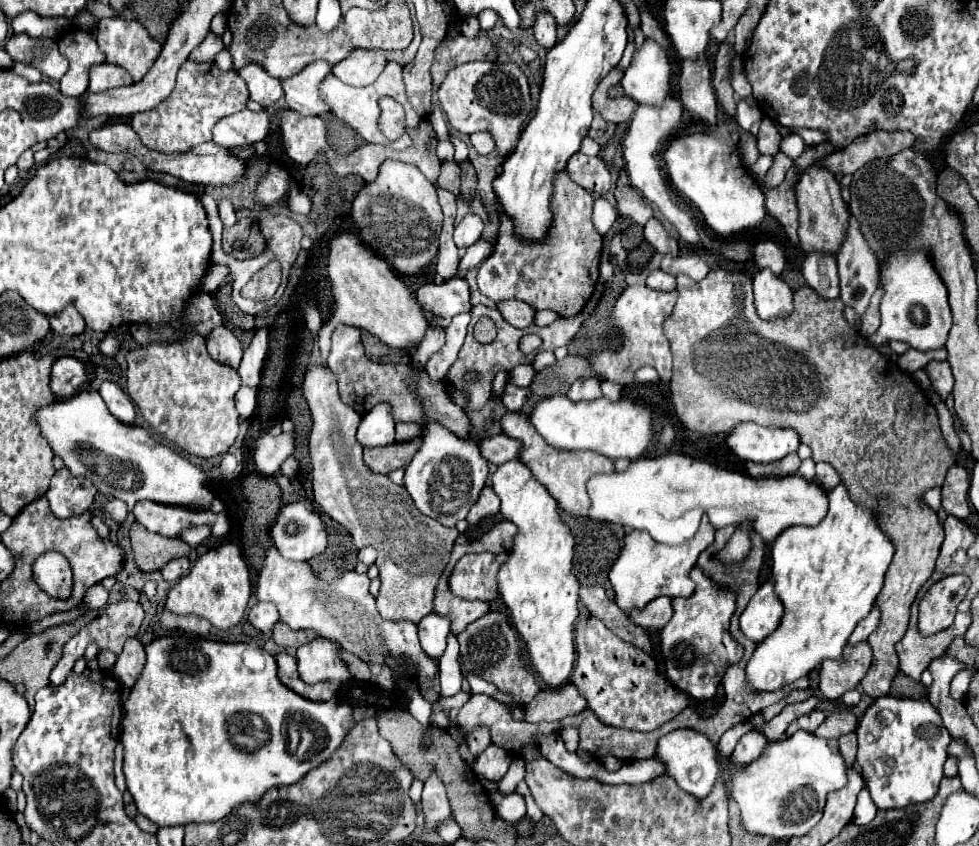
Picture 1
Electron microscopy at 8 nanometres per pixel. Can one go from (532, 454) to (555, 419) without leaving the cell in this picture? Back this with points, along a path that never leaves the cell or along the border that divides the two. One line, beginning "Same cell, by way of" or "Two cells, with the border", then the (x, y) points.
Two cells, with the border (526, 415), (528, 424), (531, 424), (532, 428), (535, 428), (535, 431), (552, 448), (571, 453), (587, 452), (589, 450), (614, 460)

